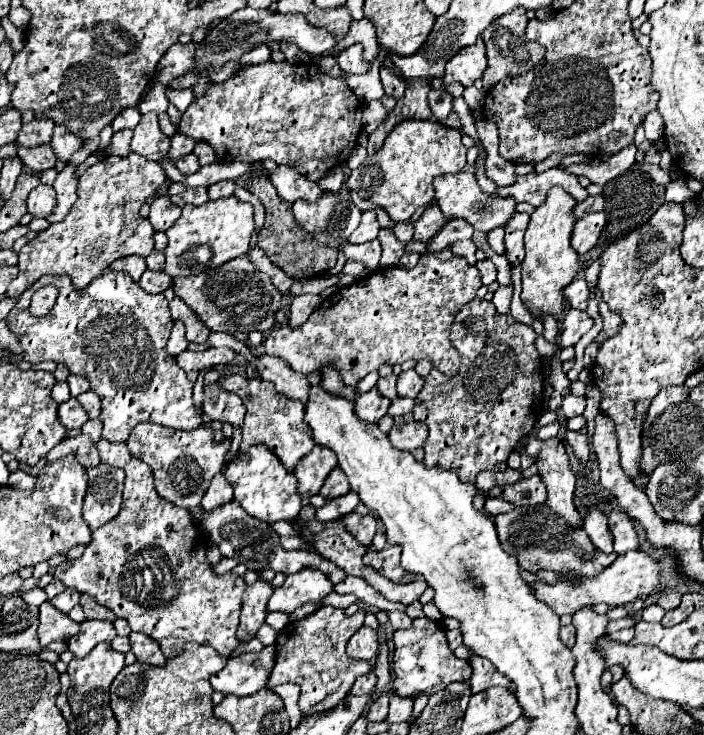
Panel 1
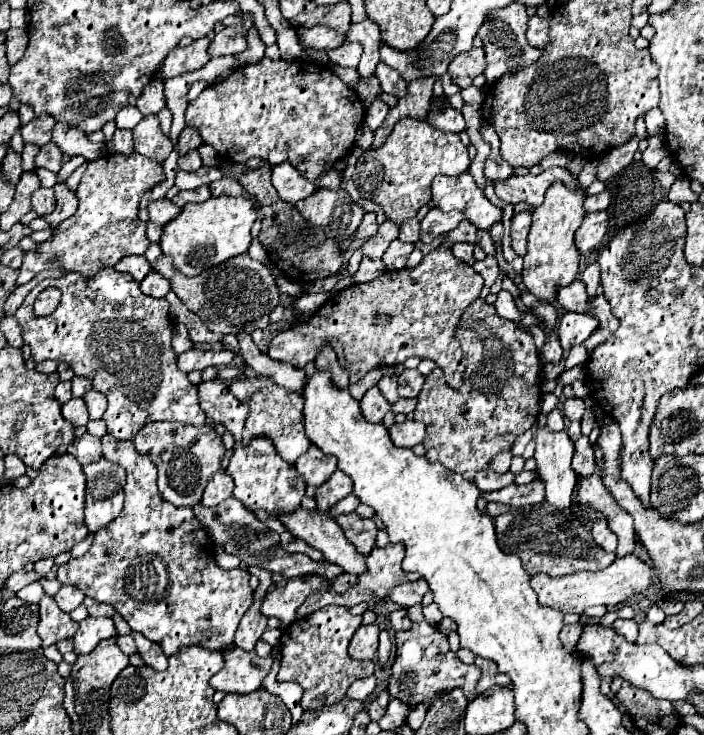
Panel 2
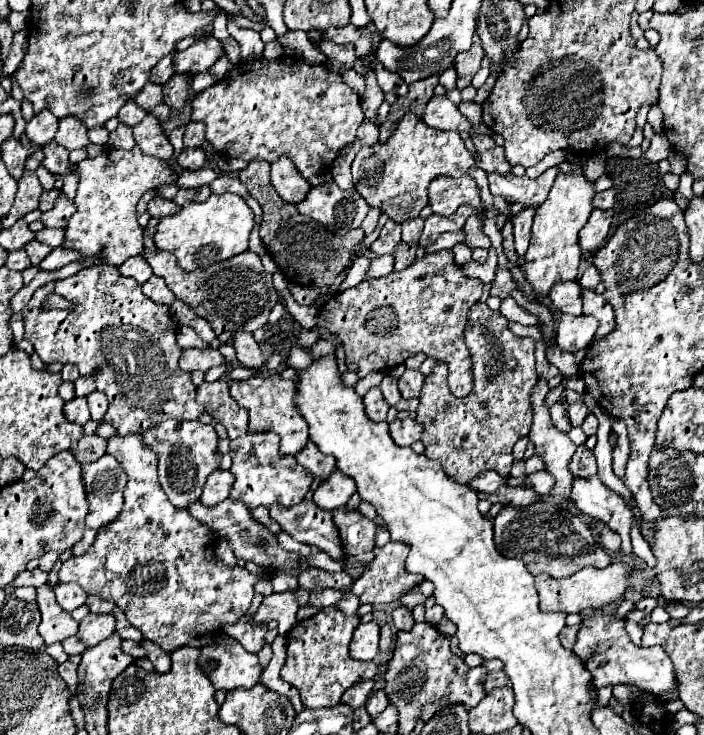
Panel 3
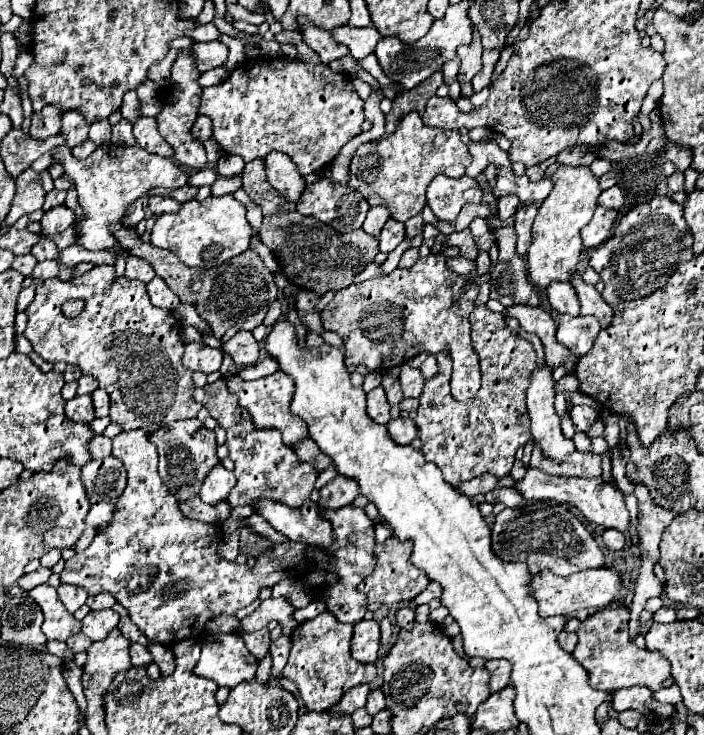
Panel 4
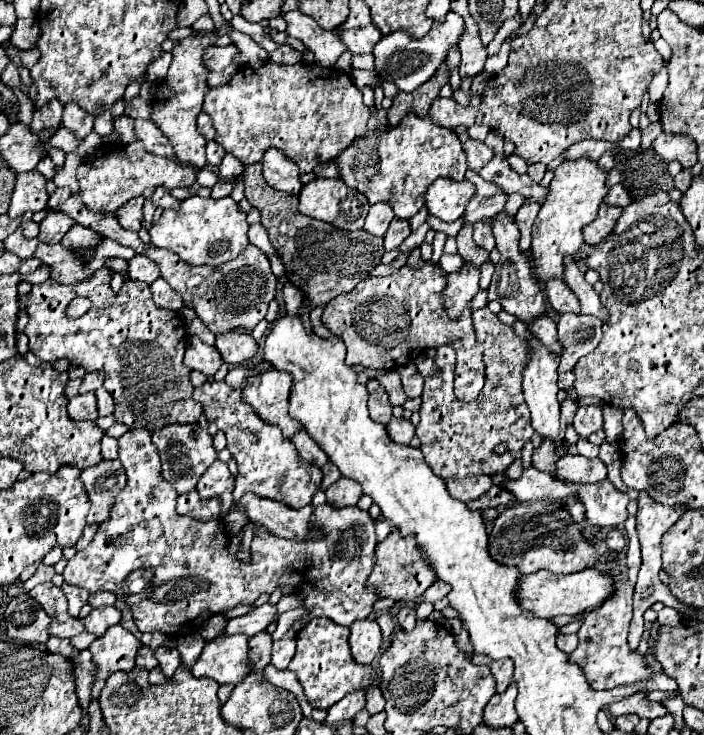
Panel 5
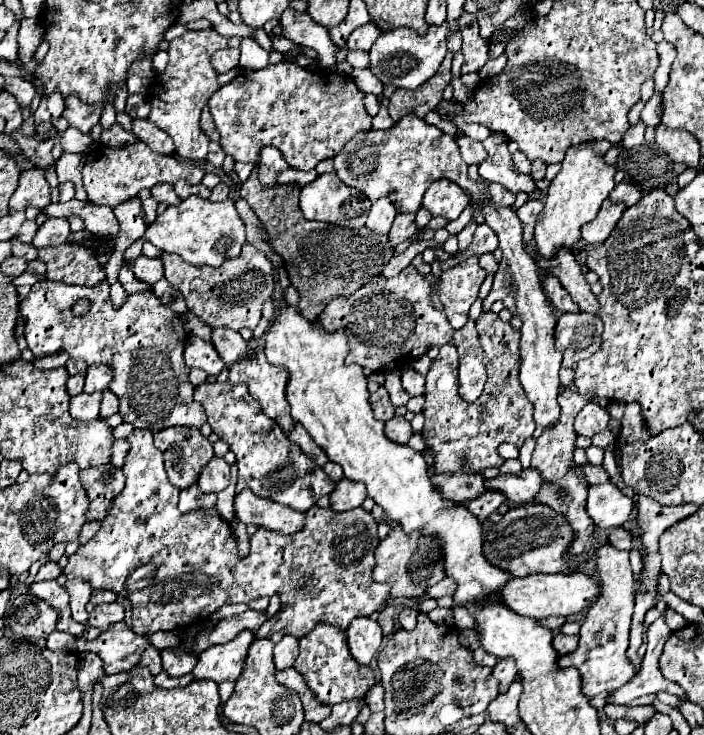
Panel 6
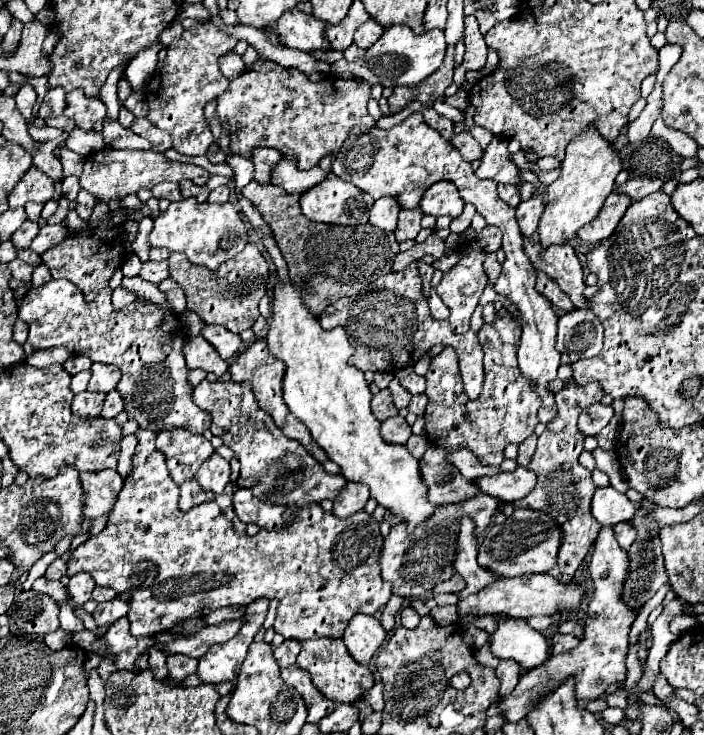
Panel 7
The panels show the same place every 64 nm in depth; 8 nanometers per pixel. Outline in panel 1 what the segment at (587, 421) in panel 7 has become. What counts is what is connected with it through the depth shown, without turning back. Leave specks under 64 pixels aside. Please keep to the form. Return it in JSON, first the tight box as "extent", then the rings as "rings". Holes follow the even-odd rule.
{"extent":[562,394,586,418],"rings":[[[568,394],[562,402],[562,414],[566,418],[574,418],[574,416],[580,416],[586,408],[586,398],[582,396],[574,396],[574,394]]]}

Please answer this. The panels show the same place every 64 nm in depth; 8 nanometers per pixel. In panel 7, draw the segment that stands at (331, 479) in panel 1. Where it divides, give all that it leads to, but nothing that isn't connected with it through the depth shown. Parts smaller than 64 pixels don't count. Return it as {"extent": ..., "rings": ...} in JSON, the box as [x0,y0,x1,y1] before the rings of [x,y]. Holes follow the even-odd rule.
{"extent":[332,482,370,518],"rings":[[[348,482],[348,486],[340,492],[340,496],[334,500],[332,514],[338,518],[348,518],[356,512],[362,512],[366,502],[370,500],[370,492],[364,484]]]}

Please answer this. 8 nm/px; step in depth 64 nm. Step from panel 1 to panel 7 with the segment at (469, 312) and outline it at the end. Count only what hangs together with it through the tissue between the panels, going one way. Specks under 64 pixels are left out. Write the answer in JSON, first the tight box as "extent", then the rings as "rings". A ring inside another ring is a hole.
{"extent":[424,312,542,466],"rings":[[[506,312],[502,318],[496,318],[494,324],[484,324],[482,326],[478,338],[480,338],[480,344],[482,344],[482,350],[484,350],[484,386],[482,386],[482,392],[480,392],[478,400],[470,400],[466,396],[464,386],[462,386],[462,378],[460,378],[458,357],[451,346],[446,346],[442,354],[432,358],[430,370],[426,374],[426,396],[430,398],[430,402],[426,406],[424,418],[426,418],[426,436],[434,446],[440,446],[440,448],[456,448],[456,446],[468,448],[478,456],[478,460],[482,464],[500,466],[500,462],[504,458],[504,448],[510,442],[520,444],[528,436],[534,434],[534,428],[538,424],[536,414],[538,414],[538,408],[542,406],[542,400],[538,400],[538,394],[534,392],[534,388],[530,388],[530,380],[526,380],[526,376],[520,374],[518,360],[516,360],[520,334],[522,334],[520,322],[516,322],[510,312]]]}

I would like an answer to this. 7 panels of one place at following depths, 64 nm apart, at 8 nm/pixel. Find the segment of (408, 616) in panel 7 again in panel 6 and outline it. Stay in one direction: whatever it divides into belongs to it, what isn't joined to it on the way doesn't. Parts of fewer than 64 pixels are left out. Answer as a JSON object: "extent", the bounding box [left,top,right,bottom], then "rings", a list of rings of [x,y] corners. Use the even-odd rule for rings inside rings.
{"extent":[398,608,418,630],"rings":[[[402,608],[400,614],[398,614],[398,622],[400,622],[400,626],[402,626],[404,630],[412,630],[412,628],[416,626],[416,616],[418,616],[416,610],[412,610],[412,608]]]}

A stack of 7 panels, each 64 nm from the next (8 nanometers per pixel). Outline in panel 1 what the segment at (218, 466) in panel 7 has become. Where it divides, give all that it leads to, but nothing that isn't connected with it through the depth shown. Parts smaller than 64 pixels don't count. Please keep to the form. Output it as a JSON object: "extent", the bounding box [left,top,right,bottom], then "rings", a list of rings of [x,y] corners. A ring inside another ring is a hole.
{"extent":[202,472,232,512],"rings":[[[218,472],[218,476],[214,476],[214,480],[210,482],[210,488],[206,490],[206,496],[202,498],[202,508],[206,512],[212,512],[214,508],[226,504],[232,500],[232,484],[226,480],[224,472]]]}

